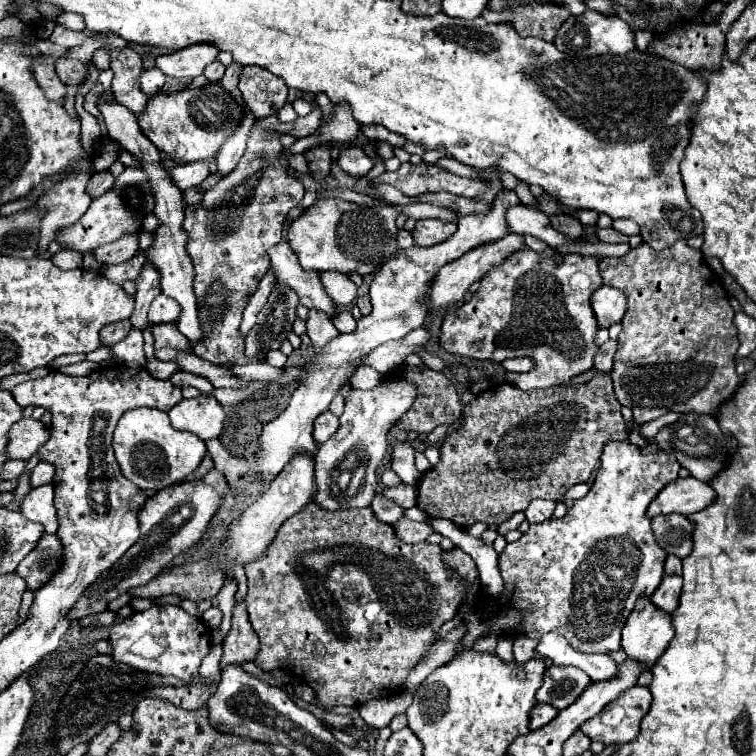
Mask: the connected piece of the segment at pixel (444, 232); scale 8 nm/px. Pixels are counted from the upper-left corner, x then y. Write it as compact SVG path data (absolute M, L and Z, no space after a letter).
M423 218L423 220L417 220L415 230L411 234L417 246L433 246L449 238L455 230L457 230L457 224L453 222L445 222L439 218Z

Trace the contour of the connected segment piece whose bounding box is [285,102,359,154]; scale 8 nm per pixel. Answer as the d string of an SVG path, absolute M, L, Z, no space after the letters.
M333 102L331 118L323 120L323 126L313 134L297 140L293 146L285 150L285 154L303 154L307 148L311 150L317 142L353 142L359 134L359 122L351 114L351 106L347 102Z

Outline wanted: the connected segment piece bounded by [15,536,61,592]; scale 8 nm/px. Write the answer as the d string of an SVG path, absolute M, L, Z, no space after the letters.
M41 536L37 548L29 552L25 560L21 560L15 572L27 582L27 590L35 592L37 588L41 588L41 584L45 584L45 580L49 580L49 576L53 576L59 558L61 542L57 540L57 536Z

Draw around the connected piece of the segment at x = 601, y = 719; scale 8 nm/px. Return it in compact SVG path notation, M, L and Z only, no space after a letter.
M633 686L617 700L607 704L597 716L585 720L581 730L603 744L625 744L639 734L639 722L649 712L651 692L645 686Z

